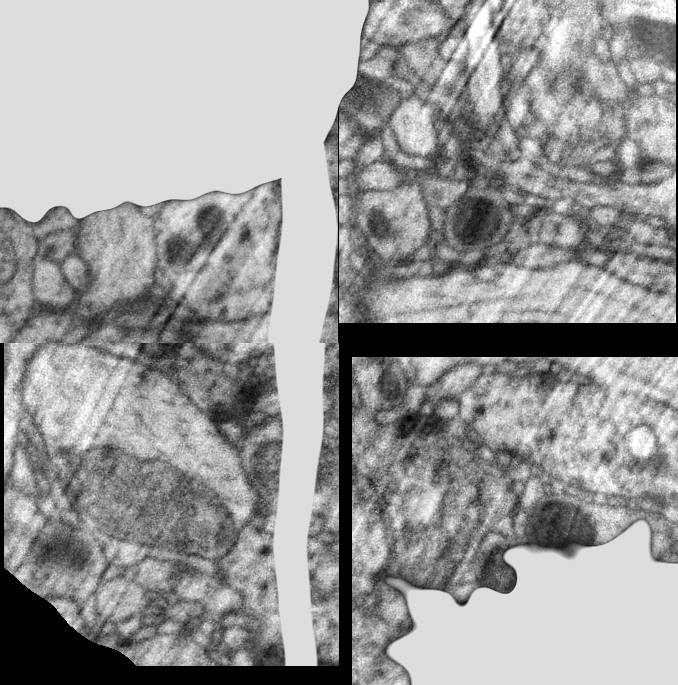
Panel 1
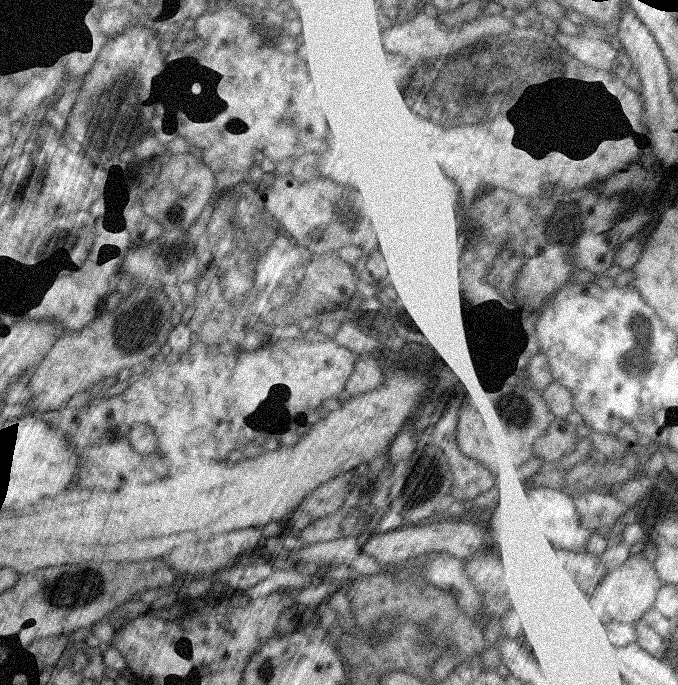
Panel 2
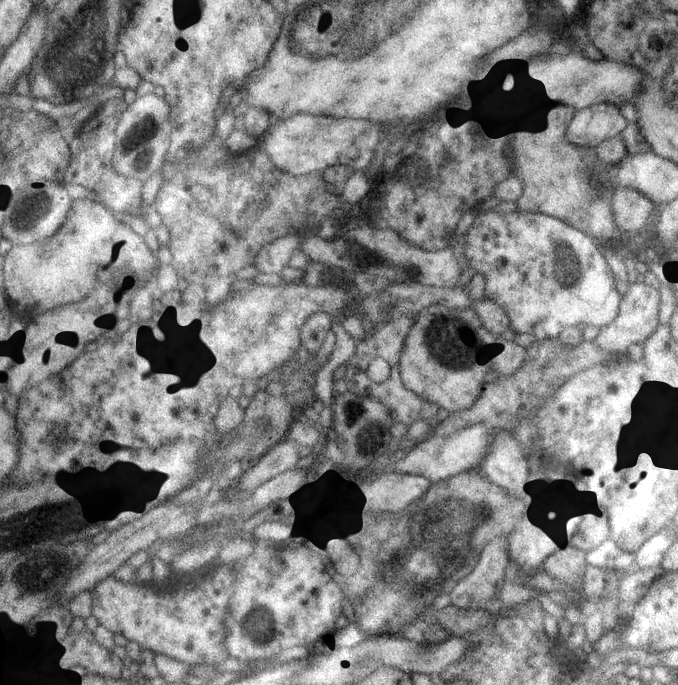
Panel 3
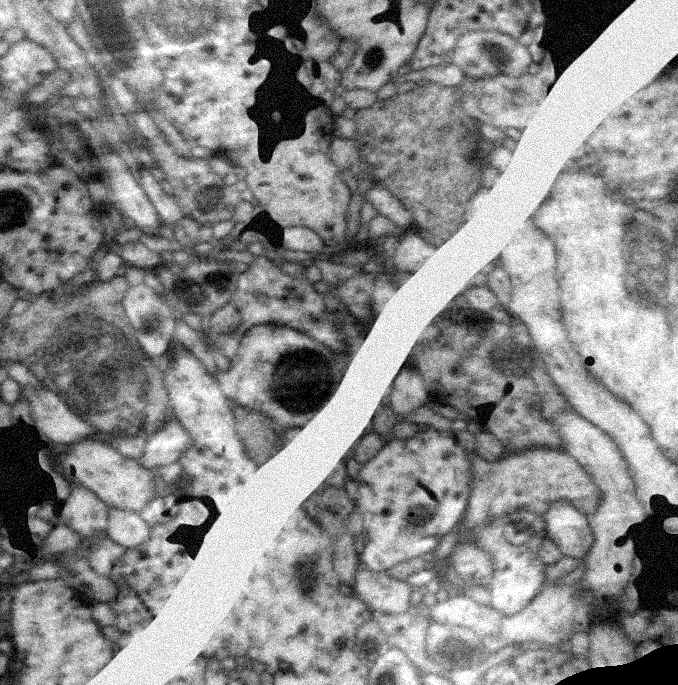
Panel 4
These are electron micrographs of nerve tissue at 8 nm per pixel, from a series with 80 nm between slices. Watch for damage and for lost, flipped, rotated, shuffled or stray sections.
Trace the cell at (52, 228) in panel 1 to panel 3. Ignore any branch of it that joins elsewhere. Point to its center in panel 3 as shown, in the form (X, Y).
(629, 209)

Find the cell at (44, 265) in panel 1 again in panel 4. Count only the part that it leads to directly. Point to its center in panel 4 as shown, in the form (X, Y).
(567, 526)

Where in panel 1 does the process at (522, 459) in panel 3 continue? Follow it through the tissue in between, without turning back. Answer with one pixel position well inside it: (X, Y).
(414, 122)

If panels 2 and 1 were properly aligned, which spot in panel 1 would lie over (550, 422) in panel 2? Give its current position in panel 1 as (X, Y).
(354, 194)

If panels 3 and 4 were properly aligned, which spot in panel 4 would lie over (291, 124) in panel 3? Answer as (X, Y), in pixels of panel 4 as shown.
(544, 230)

